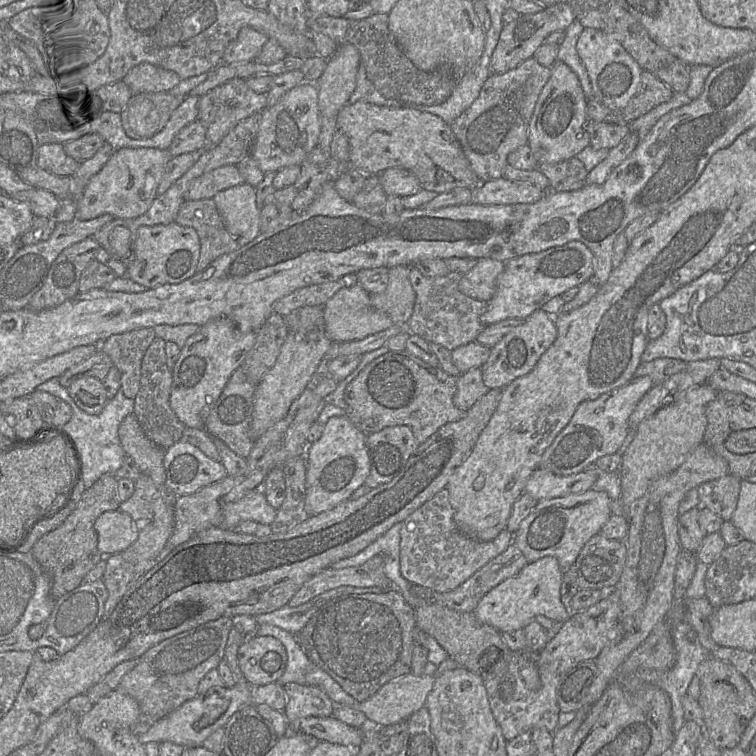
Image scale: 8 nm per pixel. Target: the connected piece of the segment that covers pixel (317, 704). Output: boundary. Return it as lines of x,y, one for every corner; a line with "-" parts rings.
288,683
283,686
287,702
283,710
290,724
289,733
299,732
299,722
306,717
331,717
335,704
319,687

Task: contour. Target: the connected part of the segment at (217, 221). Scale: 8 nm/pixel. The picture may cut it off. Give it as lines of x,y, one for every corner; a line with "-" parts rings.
211,199
185,201
180,207
175,222
181,226
192,227
200,239
200,257
196,273
203,271
219,256
237,250
240,245
231,236

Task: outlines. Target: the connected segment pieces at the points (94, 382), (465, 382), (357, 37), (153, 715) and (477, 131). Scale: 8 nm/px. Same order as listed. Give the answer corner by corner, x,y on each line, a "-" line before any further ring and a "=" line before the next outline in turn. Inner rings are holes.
84,377
74,381
68,392
75,404
91,415
99,414
108,402
103,381
96,377
=
471,368
457,377
453,402
459,409
467,411
489,390
483,382
482,369
=
373,14
361,20
344,17
320,16
309,19
309,32
327,35
339,45
352,44
360,53
360,63
367,78
376,90
387,99
405,104
433,106
445,102
451,95
459,77
459,71
452,64
444,64
440,70
425,72
419,70
404,55
388,28
388,14
=
220,617
156,644
138,659
137,665
122,678
116,688
118,691
133,697
139,704
140,714
134,727
135,735
139,736
146,733
157,721
197,696
200,681
210,670
216,669
224,659
231,628
232,617
=
532,56
503,74
490,74
477,99
450,127
481,182
503,176
508,155
527,145
529,122
537,99
549,80
551,68
541,65

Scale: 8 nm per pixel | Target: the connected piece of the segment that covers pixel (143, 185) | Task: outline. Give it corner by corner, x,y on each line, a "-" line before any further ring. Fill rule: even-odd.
121,148
114,151
101,170
86,184
74,218
91,220
110,214
114,218
130,219
143,215
157,196
157,187
171,158
168,149

